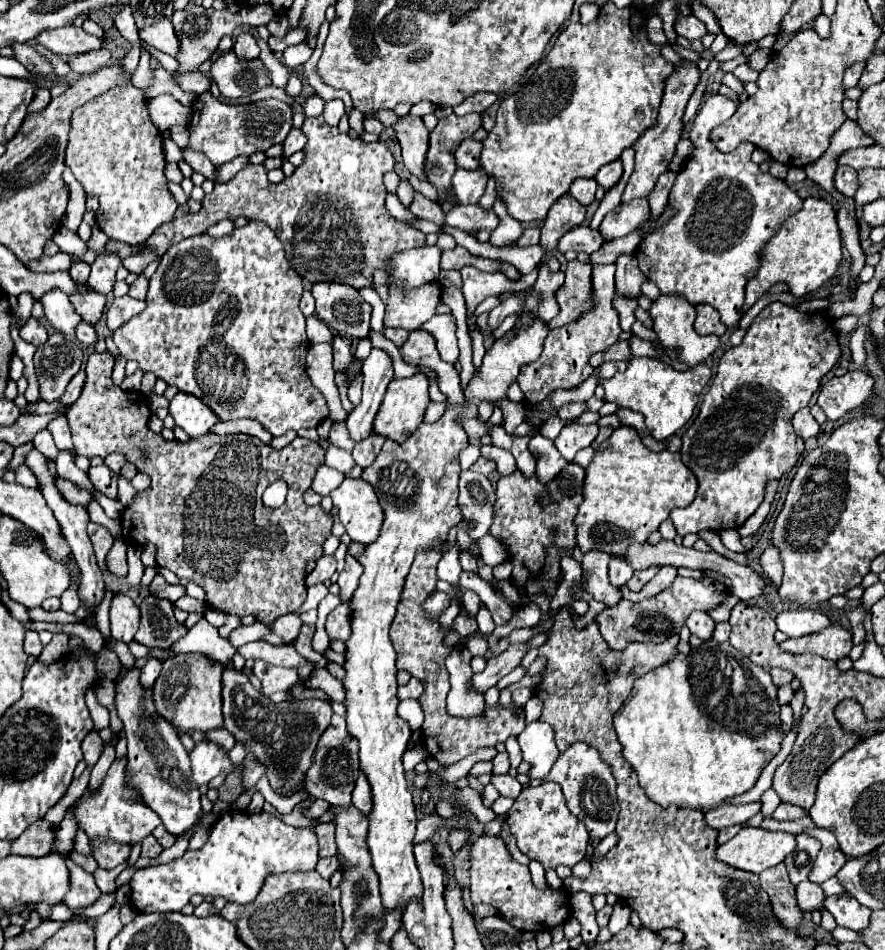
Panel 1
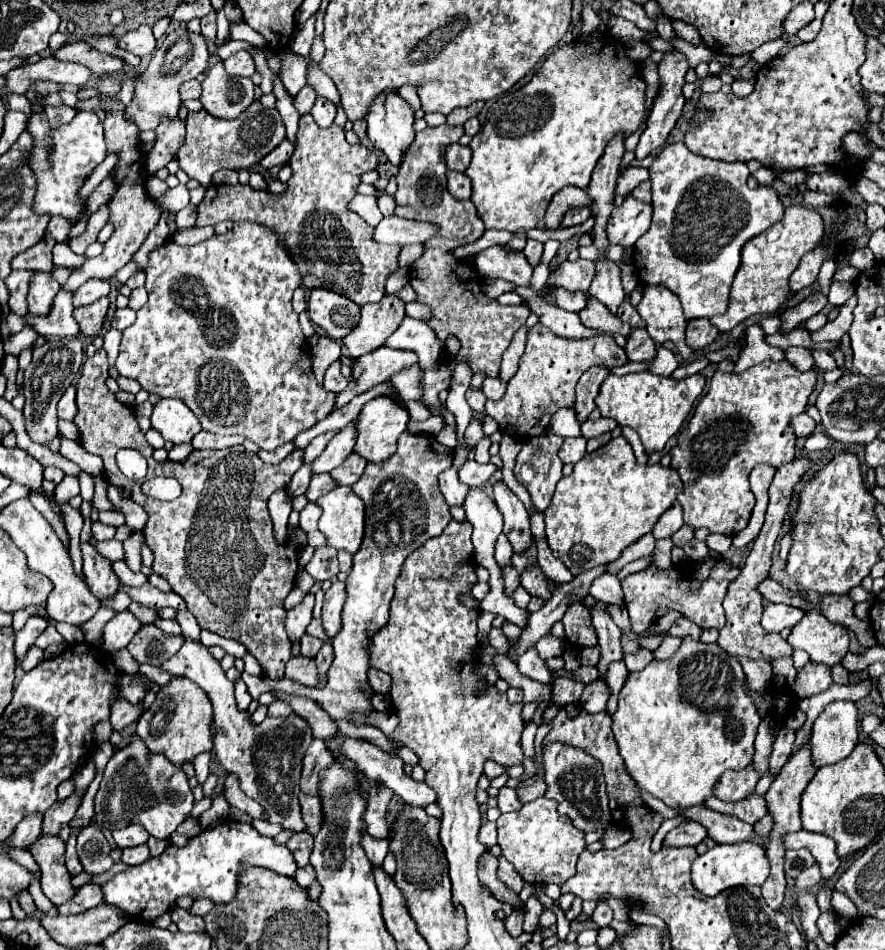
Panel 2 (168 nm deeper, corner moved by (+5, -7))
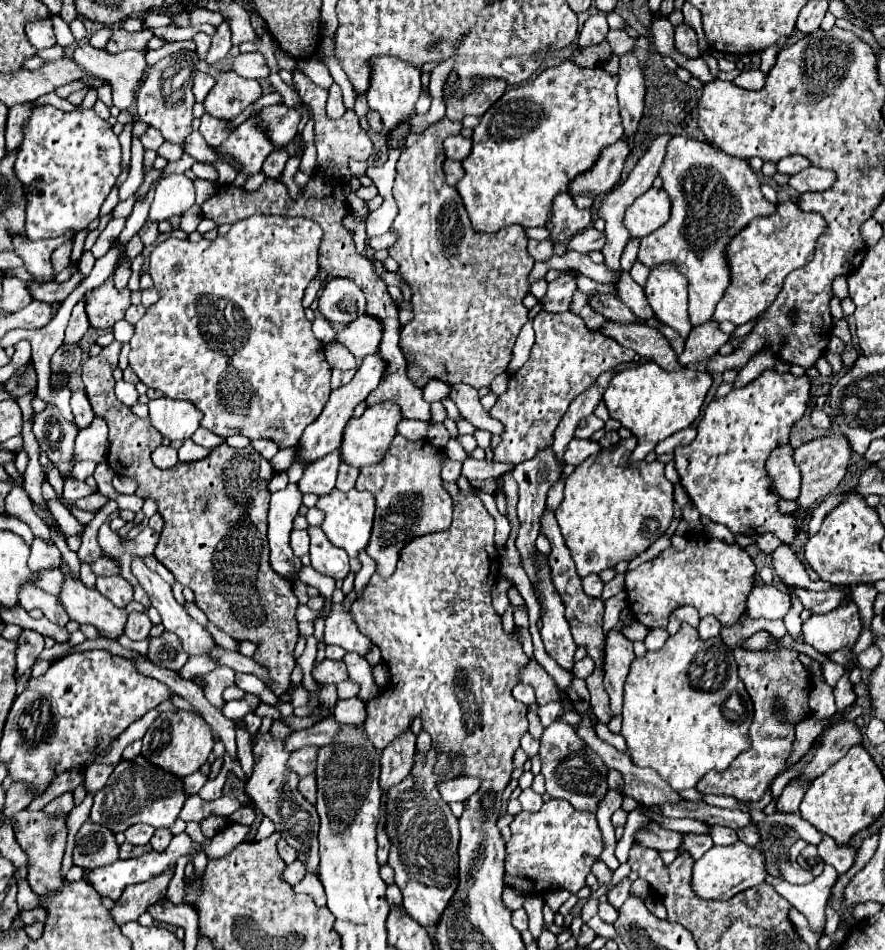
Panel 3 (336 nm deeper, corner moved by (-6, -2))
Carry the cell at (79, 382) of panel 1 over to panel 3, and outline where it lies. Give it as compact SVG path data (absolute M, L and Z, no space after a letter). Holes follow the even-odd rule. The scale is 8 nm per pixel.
M78 390L72 394L72 400L70 400L70 406L72 406L72 414L74 414L74 422L78 428L86 428L94 414L92 414L92 408L90 408L90 402L86 398L86 392L84 390Z

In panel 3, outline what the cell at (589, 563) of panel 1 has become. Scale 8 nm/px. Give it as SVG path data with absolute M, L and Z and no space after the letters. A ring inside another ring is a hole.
M612 628L606 634L606 656L604 656L604 684L606 692L610 696L610 708L612 714L620 714L622 710L622 694L624 694L624 680L628 674L628 668L632 660L636 658L634 654L634 642L628 640L618 628Z

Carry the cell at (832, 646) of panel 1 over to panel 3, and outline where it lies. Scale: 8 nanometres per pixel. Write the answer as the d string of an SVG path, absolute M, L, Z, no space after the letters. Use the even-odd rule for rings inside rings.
M854 602L838 606L828 614L812 614L802 624L804 642L822 654L832 654L842 648L852 648L860 636L862 622Z

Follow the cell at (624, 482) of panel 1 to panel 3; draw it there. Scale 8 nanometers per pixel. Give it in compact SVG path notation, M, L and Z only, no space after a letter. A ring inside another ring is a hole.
M632 436L620 440L616 446L600 450L598 454L586 458L570 476L566 476L564 502L560 504L560 510L556 510L556 520L560 522L564 542L582 578L592 572L598 574L618 564L620 560L632 560L636 554L644 552L652 542L656 542L672 522L674 484L664 476L662 462L630 462L630 452L636 448L636 444L638 438Z

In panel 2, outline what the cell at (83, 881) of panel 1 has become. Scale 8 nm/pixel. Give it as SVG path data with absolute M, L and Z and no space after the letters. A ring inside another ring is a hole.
M39 835L29 853L41 869L41 891L45 897L55 905L73 899L75 891L65 867L65 843L55 835Z

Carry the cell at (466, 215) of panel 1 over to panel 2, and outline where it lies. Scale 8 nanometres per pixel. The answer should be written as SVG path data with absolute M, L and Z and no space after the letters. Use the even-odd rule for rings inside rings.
M391 215L383 217L383 221L375 227L373 239L375 243L385 243L385 245L411 245L431 239L435 231L437 227L431 223L421 223Z

